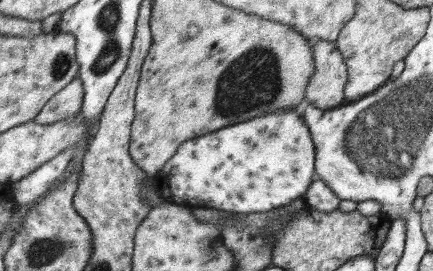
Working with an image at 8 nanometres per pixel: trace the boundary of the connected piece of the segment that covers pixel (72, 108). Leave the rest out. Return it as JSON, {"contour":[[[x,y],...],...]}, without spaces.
{"contour":[[[73,79],[61,92],[58,92],[45,104],[34,124],[51,125],[60,121],[81,118],[83,106],[83,83],[81,79]]]}

